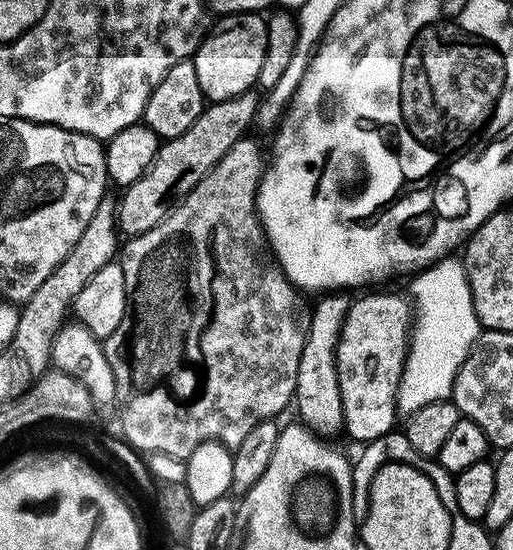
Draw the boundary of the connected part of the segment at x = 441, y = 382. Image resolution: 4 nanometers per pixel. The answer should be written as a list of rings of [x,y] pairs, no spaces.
[[[456,258],[442,259],[412,280],[411,299],[415,304],[415,322],[409,344],[409,360],[405,363],[397,398],[397,410],[405,417],[427,409],[427,405],[432,403],[452,400],[459,369],[463,369],[467,357],[483,334],[481,322],[475,313],[469,275],[464,262]]]

